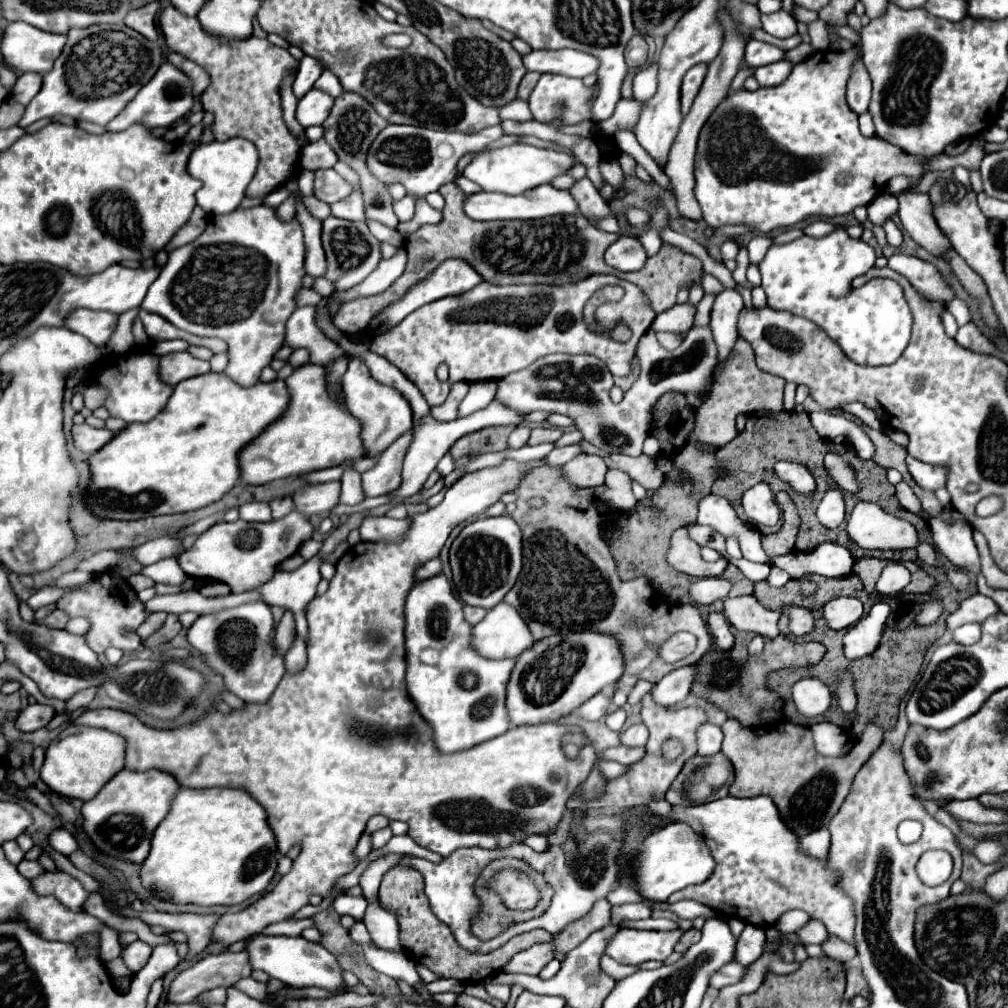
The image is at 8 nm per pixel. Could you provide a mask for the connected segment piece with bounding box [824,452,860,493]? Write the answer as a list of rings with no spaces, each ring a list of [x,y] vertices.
[[[832,452],[827,453],[824,457],[824,465],[826,465],[826,471],[828,471],[830,479],[834,479],[840,489],[850,491],[850,493],[858,493],[860,491],[856,475],[854,475],[854,469],[846,461],[842,461],[840,455]]]

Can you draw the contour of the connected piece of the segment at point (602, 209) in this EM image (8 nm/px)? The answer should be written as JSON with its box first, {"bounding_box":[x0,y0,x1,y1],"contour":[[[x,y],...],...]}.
{"bounding_box":[570,177,612,221],"contour":[[[588,177],[576,181],[576,185],[570,189],[570,193],[574,195],[574,199],[578,201],[580,213],[588,219],[588,221],[600,221],[608,215],[612,215],[612,207],[610,203],[606,203],[602,199],[602,195],[596,191],[596,187],[592,185],[592,181]]]}

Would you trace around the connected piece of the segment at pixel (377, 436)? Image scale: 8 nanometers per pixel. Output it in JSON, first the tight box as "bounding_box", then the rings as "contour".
{"bounding_box":[342,357,412,455],"contour":[[[352,357],[348,361],[348,371],[342,377],[342,389],[346,393],[346,405],[350,413],[362,421],[362,443],[368,455],[382,453],[392,441],[396,441],[398,435],[412,427],[412,407],[408,399],[394,387],[378,383],[360,357]]]}

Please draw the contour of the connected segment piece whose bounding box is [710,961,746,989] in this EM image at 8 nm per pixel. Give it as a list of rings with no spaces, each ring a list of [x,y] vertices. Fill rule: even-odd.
[[[732,961],[724,969],[720,969],[716,975],[712,975],[710,985],[716,987],[716,989],[722,989],[726,985],[734,985],[734,983],[738,983],[744,977],[744,973],[746,973],[746,967],[736,963],[736,961]]]

